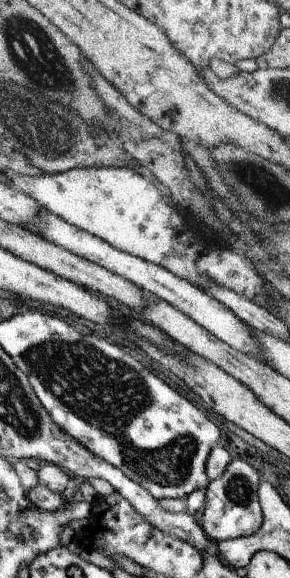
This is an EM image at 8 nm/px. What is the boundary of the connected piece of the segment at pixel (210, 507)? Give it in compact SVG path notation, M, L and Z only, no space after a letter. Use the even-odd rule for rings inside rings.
M232 460L225 472L211 481L209 488L206 488L205 510L199 520L211 542L248 537L254 535L262 527L265 517L261 516L258 488L257 470L243 460L235 460L235 462Z

